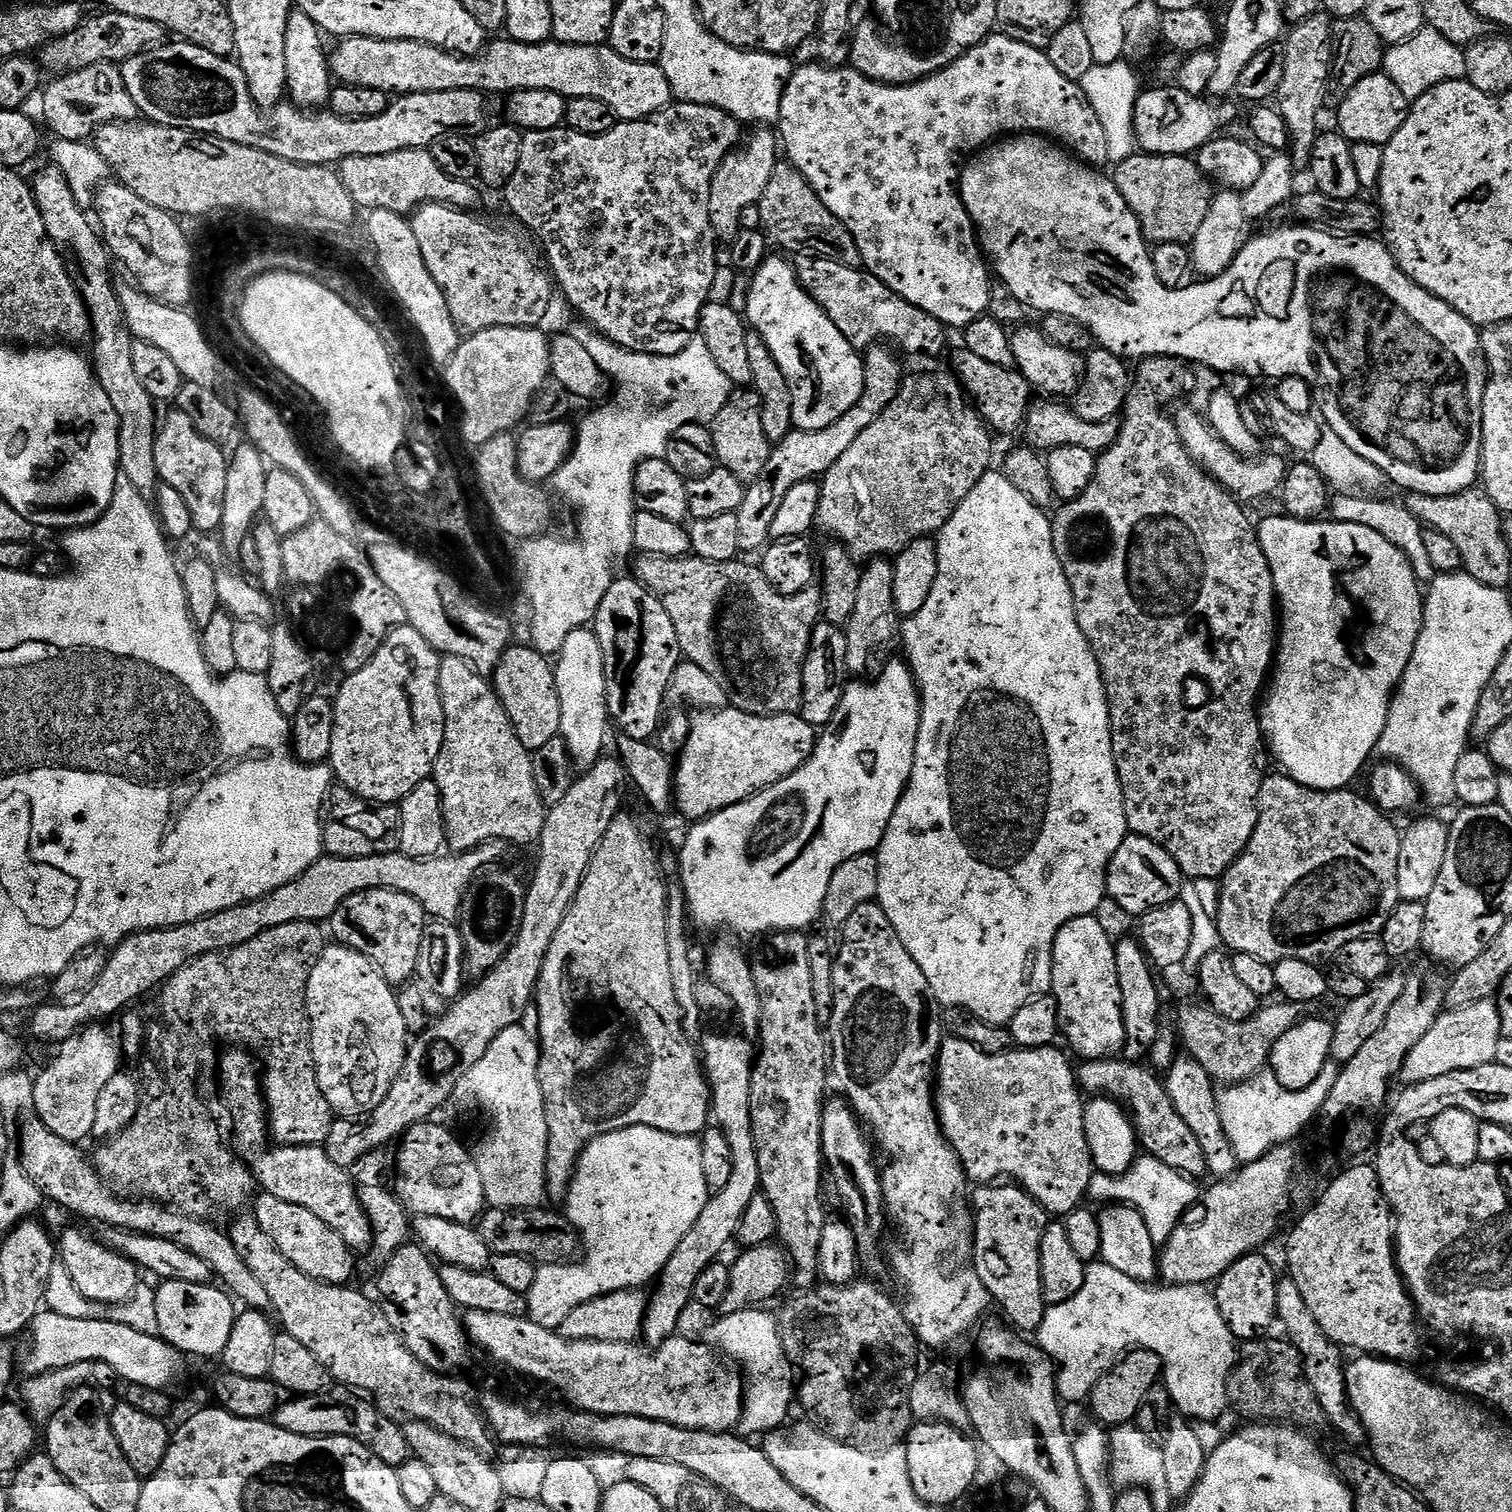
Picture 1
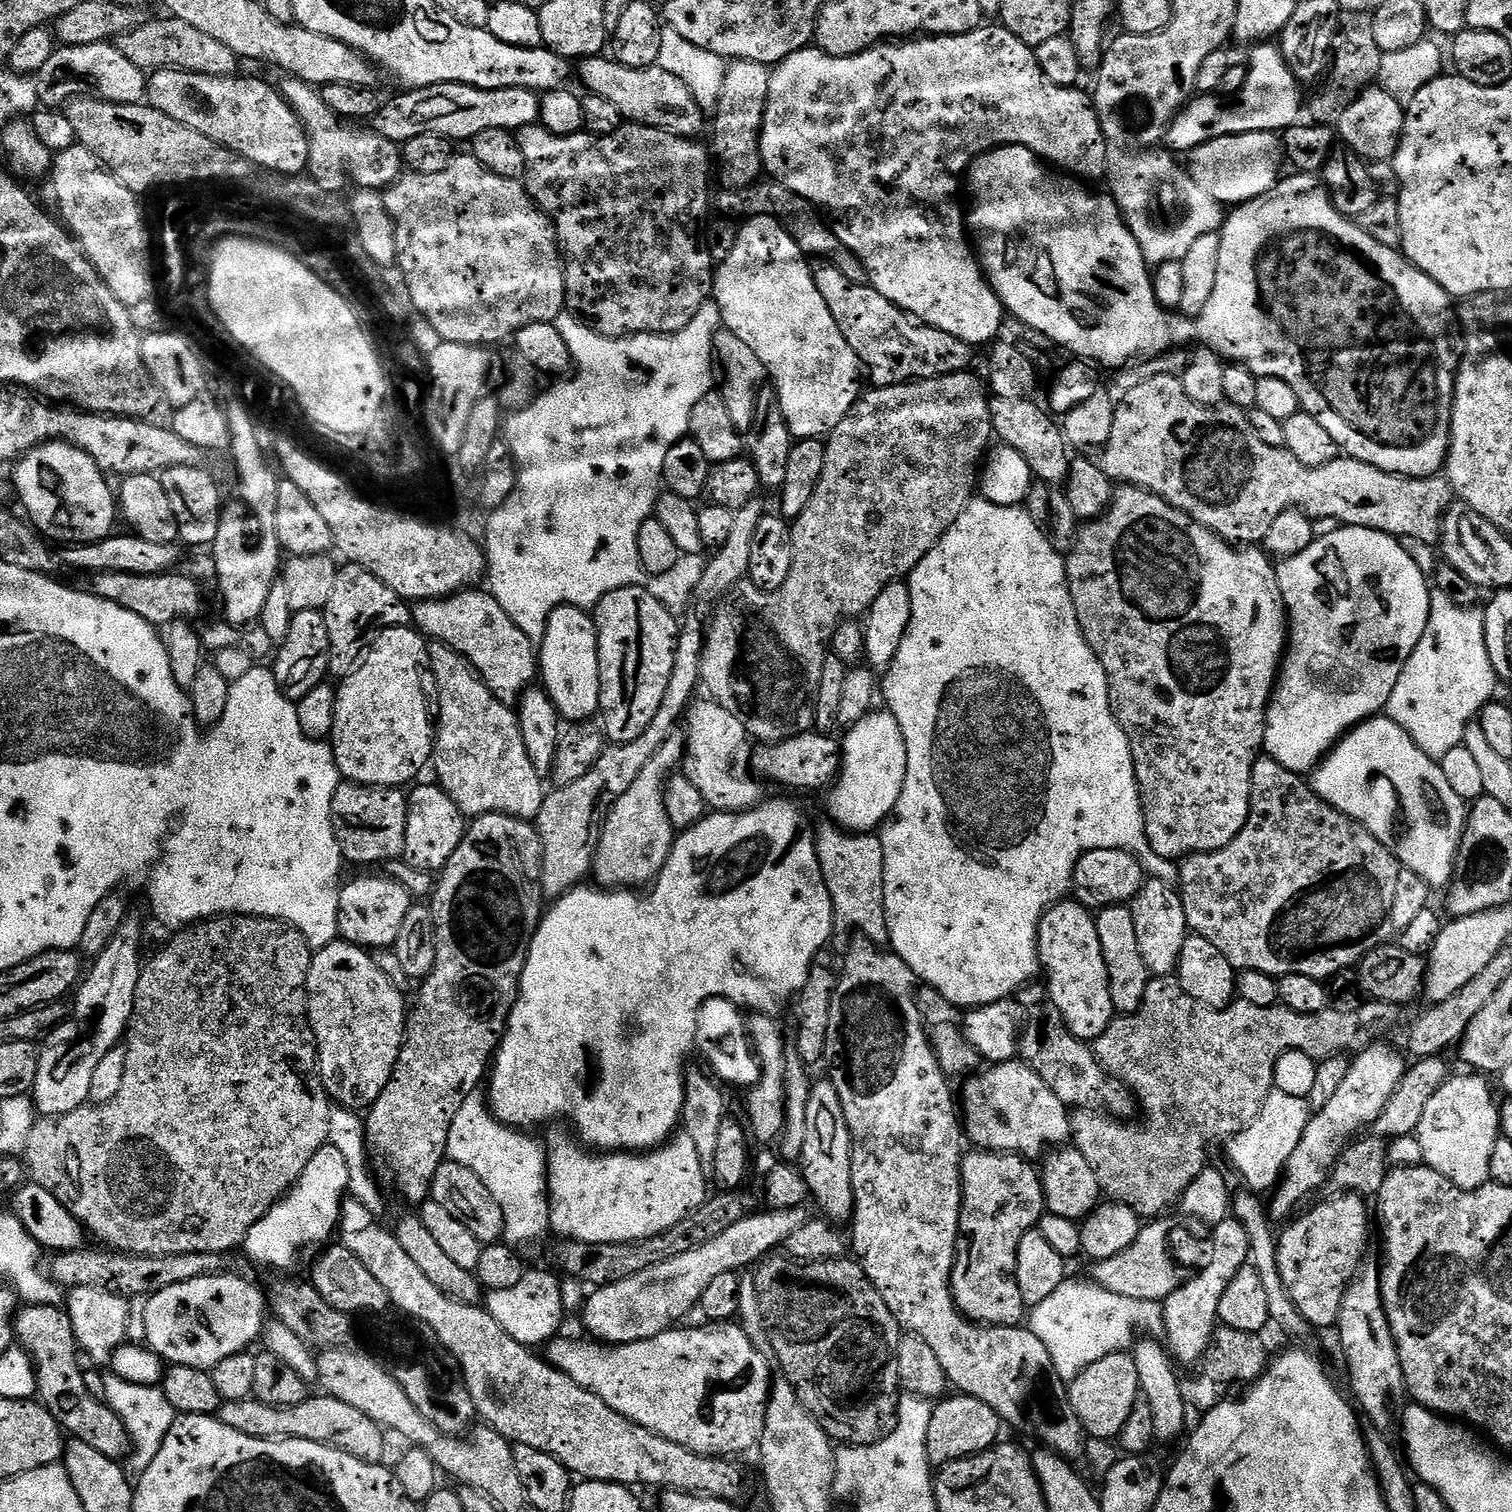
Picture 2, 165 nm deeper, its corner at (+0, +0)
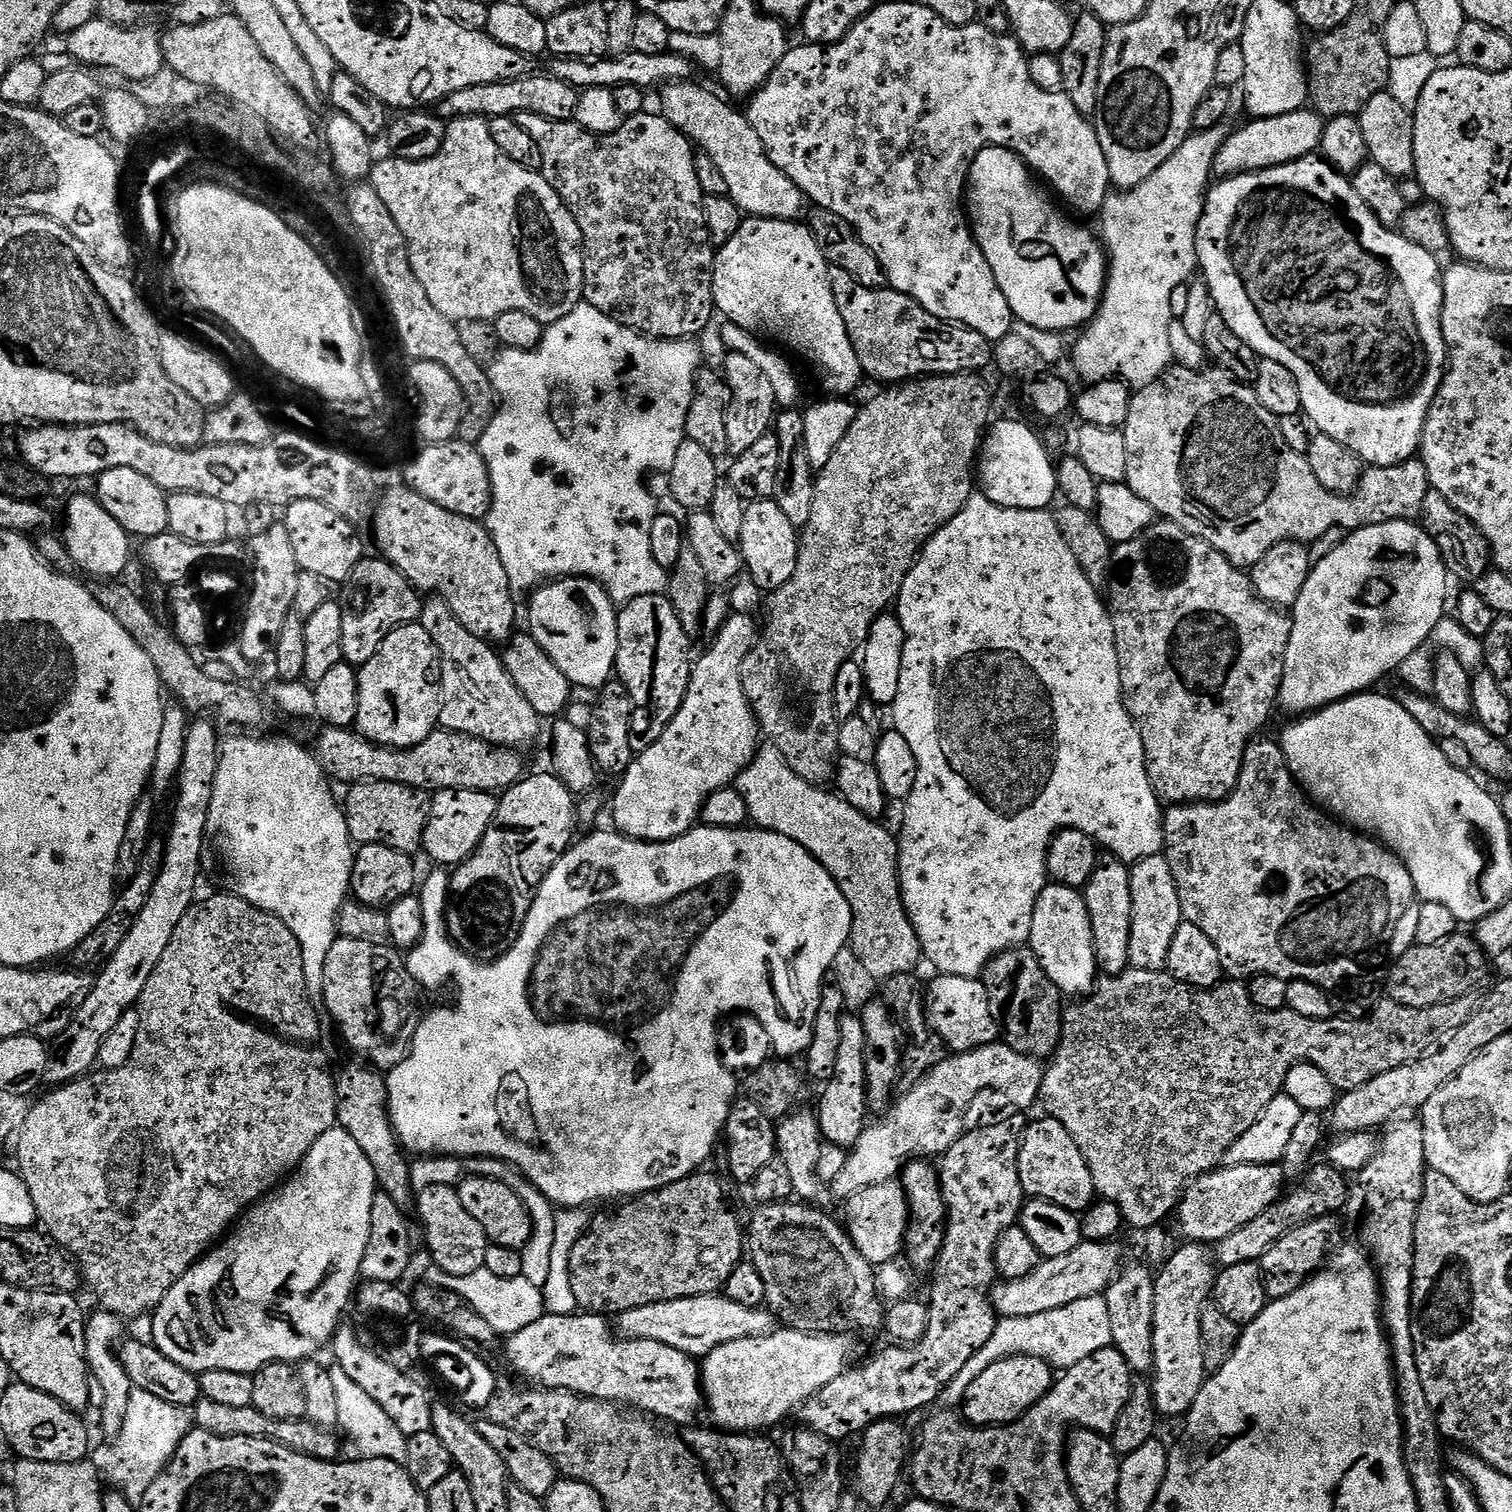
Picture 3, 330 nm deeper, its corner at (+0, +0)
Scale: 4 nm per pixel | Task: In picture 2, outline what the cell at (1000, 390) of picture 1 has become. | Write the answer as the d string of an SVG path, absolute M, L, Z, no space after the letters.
M994 396L989 401L993 431L999 441L1018 450L1026 458L1039 481L1047 484L1063 483L1069 476L1072 461L1071 455L1068 456L1067 440L1059 423L1055 423L1052 420L1054 418L1034 402L1030 398L1020 400Z

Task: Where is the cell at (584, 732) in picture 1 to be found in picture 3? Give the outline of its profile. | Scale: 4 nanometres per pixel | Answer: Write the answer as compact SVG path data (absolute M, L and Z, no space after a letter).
M569 576L535 589L530 599L527 631L573 685L595 689L605 679L604 672L616 667L618 608L607 590L596 580Z

